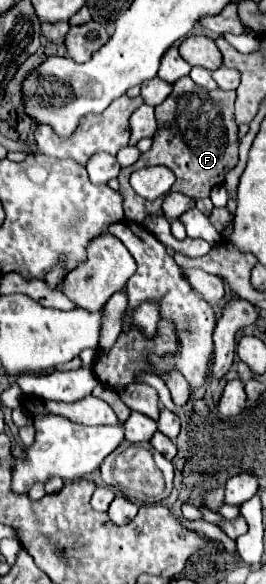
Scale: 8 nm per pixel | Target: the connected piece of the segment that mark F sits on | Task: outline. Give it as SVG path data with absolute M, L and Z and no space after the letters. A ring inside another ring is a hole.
M188 76L180 78L174 84L172 94L160 106L156 106L158 130L152 148L146 154L142 154L136 164L122 168L118 174L120 182L118 192L122 194L124 200L126 220L142 224L146 216L160 216L160 204L162 204L162 198L144 200L136 196L136 192L130 188L128 182L134 170L146 166L166 166L176 176L176 186L172 186L172 192L180 192L196 200L208 198L212 188L224 182L224 174L238 164L238 126L234 120L234 100L236 92L224 92L224 90L210 92L194 84Z

